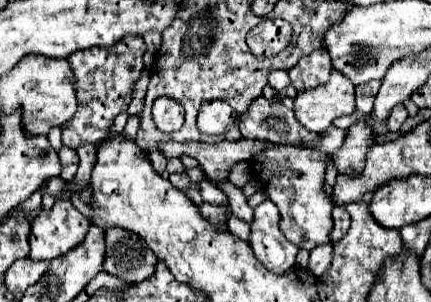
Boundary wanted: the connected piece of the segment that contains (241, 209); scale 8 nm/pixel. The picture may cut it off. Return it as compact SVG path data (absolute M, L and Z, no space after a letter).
M223 184L223 192L225 192L227 198L229 198L231 212L233 212L239 220L243 220L243 222L249 224L249 222L253 220L253 210L247 206L247 200L245 200L241 188L237 188L237 186L233 186L233 184Z

